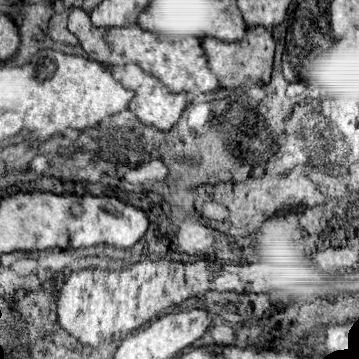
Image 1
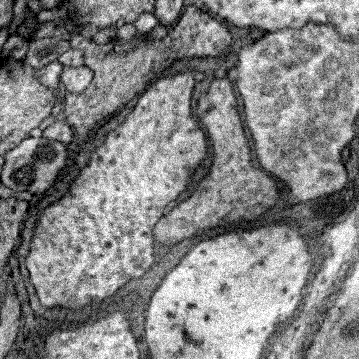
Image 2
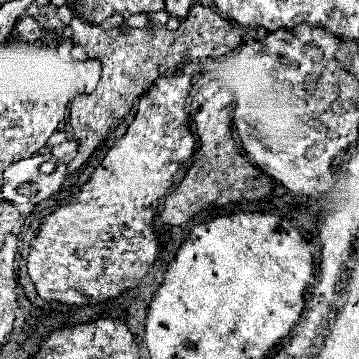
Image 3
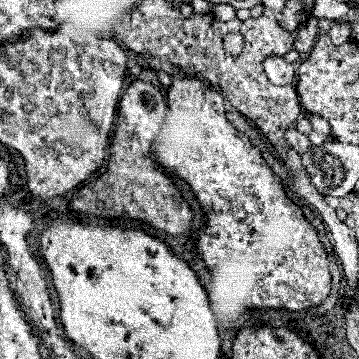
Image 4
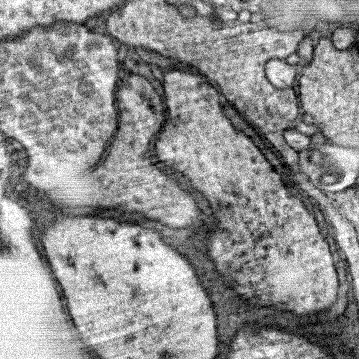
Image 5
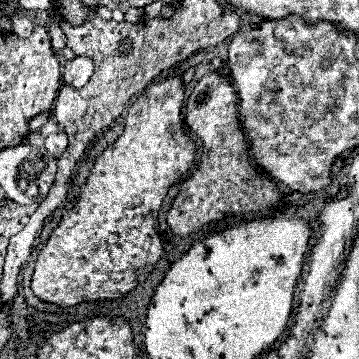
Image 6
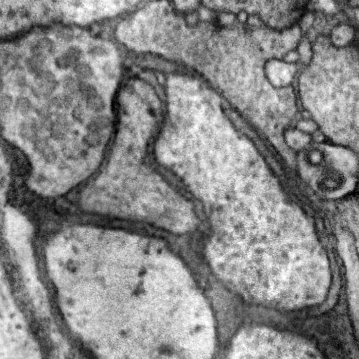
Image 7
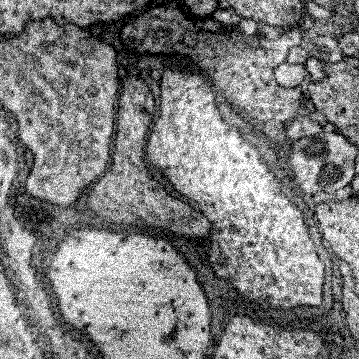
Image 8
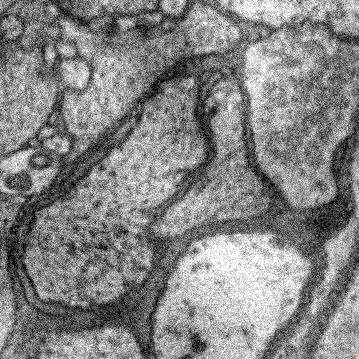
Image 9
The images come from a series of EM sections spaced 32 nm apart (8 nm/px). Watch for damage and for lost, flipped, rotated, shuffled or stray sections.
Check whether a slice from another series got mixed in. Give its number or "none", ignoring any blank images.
1

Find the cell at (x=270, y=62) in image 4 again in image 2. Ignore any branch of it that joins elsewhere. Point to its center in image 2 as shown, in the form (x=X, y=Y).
(x=75, y=79)

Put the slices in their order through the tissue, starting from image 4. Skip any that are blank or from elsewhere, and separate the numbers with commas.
4, 6, 5, 7, 3, 9, 8, 2

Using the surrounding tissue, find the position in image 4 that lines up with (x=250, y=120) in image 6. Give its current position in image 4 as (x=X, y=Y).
(x=106, y=129)

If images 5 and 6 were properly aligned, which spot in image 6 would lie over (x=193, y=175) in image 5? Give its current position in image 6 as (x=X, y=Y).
(x=164, y=186)

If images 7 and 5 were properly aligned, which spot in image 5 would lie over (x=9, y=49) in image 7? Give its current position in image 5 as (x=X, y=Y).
(x=10, y=48)

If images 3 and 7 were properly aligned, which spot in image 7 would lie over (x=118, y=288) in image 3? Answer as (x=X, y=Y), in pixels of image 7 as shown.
(x=246, y=292)

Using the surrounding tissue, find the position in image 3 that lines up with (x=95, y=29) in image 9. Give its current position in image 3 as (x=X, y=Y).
(x=107, y=30)

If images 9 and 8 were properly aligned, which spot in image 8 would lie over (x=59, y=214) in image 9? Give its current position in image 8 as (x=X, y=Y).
(x=282, y=214)

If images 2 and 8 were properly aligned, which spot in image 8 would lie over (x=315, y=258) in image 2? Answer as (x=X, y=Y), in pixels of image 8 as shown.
(x=46, y=266)

